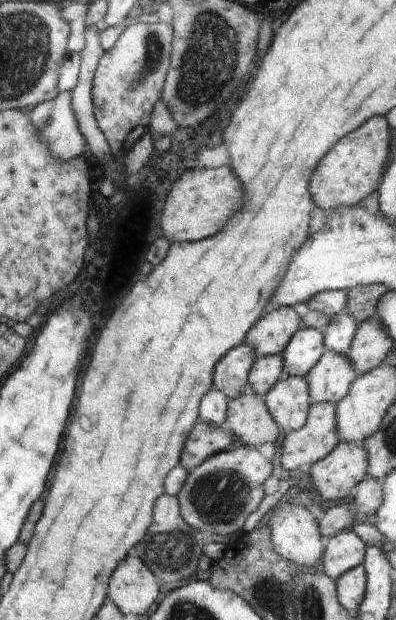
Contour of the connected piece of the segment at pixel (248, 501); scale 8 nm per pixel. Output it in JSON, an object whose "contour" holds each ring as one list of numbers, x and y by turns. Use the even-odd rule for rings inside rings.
{"contour":[[244,445,208,456,202,464,188,471,178,492,180,514,186,524,203,534,234,534,264,498,264,482,272,476,272,463,255,448]]}

